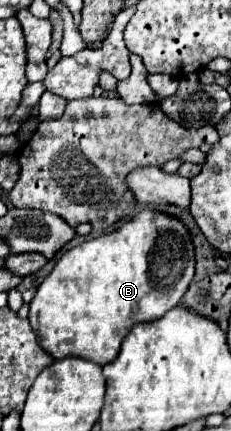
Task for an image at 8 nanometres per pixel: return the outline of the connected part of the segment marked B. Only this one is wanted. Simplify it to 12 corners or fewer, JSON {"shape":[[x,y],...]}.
{"shape":[[147,209],[67,251],[31,301],[53,359],[103,367],[193,279]]}

